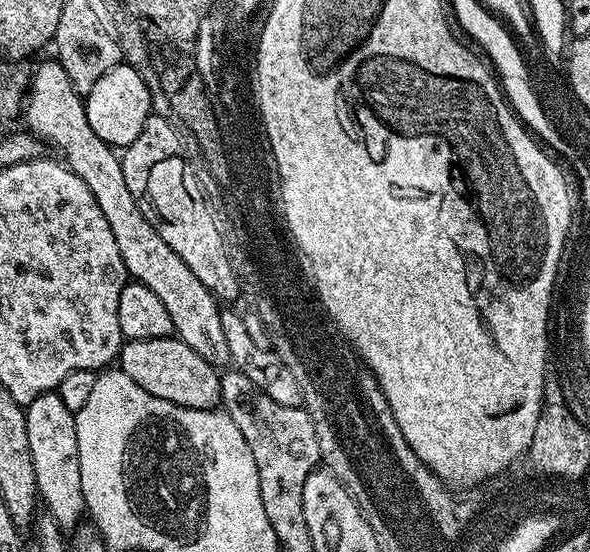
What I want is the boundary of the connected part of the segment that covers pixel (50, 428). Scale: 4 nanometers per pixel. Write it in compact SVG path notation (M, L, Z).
M56 391L39 395L33 402L24 406L27 423L27 447L31 447L31 463L35 467L35 483L38 498L49 508L48 516L62 531L73 531L82 524L81 516L87 510L83 499L83 475L79 471L79 439L77 438L77 418L59 399Z

